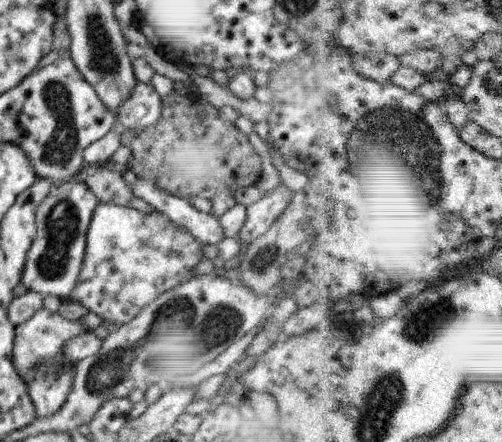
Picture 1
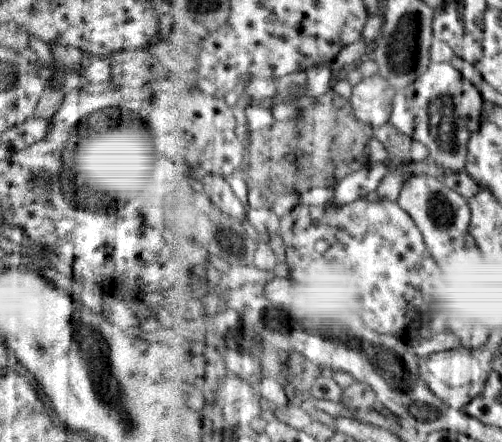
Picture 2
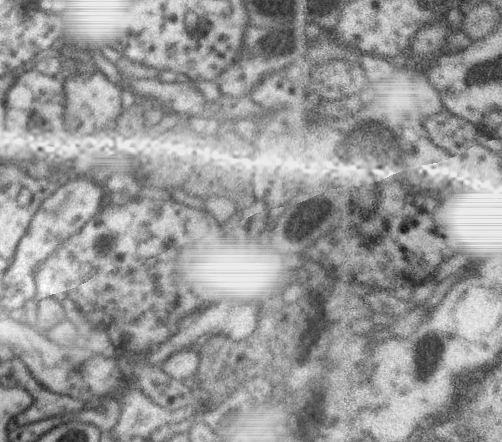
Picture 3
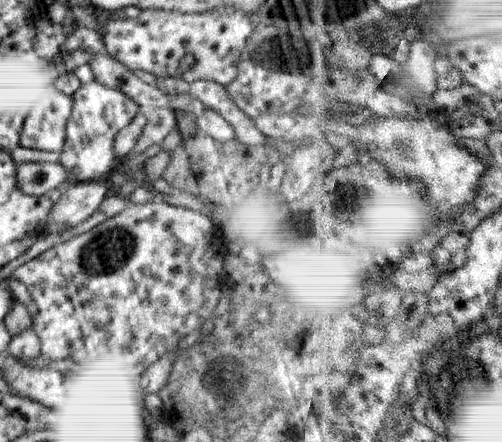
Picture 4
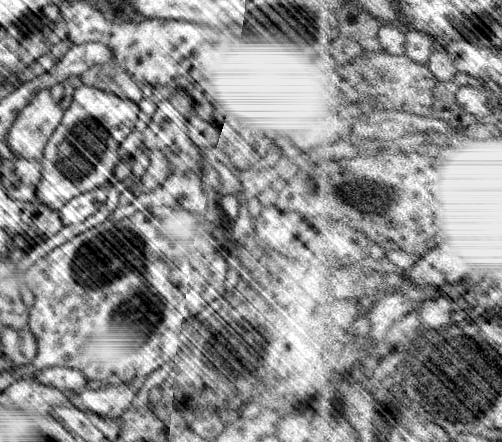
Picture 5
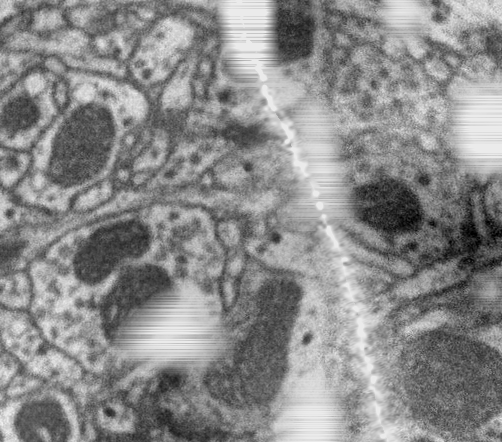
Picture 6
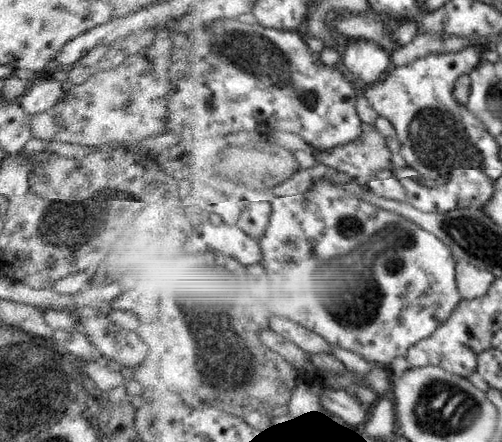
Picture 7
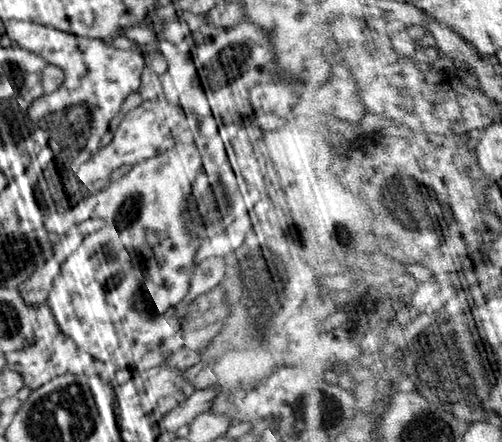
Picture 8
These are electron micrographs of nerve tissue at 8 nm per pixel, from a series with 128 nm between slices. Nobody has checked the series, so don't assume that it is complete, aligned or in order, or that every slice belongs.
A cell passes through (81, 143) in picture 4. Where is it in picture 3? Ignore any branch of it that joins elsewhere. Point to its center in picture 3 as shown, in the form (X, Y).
(92, 101)

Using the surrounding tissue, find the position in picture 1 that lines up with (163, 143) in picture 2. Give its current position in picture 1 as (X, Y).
(338, 143)

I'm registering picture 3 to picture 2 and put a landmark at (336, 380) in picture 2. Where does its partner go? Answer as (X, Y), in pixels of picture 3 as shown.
(187, 376)

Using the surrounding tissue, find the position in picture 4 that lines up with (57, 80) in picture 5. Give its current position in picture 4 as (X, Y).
(55, 75)

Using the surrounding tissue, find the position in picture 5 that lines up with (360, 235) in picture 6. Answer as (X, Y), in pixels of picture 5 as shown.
(365, 227)

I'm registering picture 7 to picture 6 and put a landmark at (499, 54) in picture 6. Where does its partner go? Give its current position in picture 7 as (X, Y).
(15, 63)

